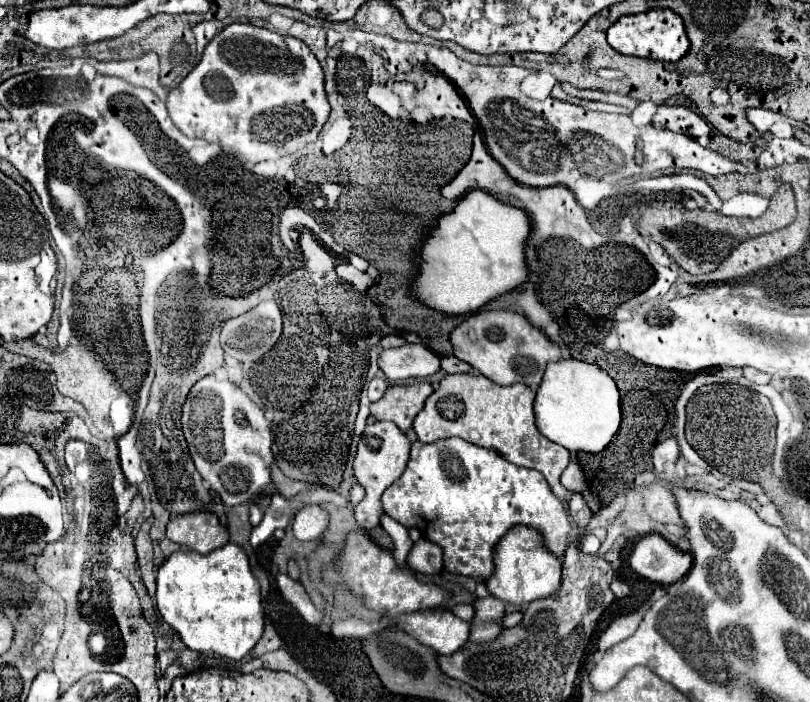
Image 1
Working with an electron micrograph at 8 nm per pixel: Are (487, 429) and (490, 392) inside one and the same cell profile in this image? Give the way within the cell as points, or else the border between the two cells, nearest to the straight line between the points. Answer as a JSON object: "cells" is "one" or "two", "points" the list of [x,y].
{"cells":"one","points":[[490,411]]}

